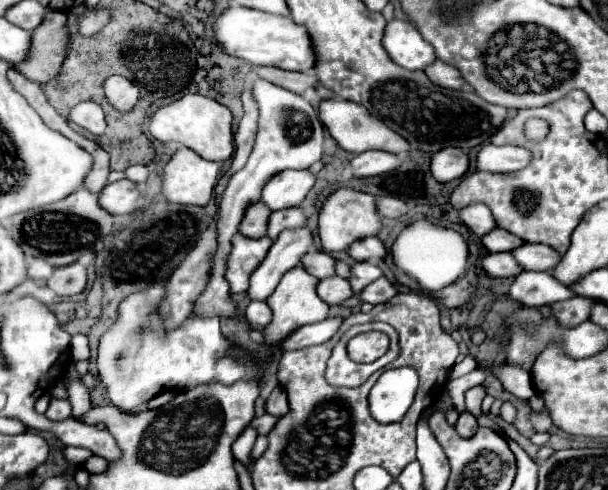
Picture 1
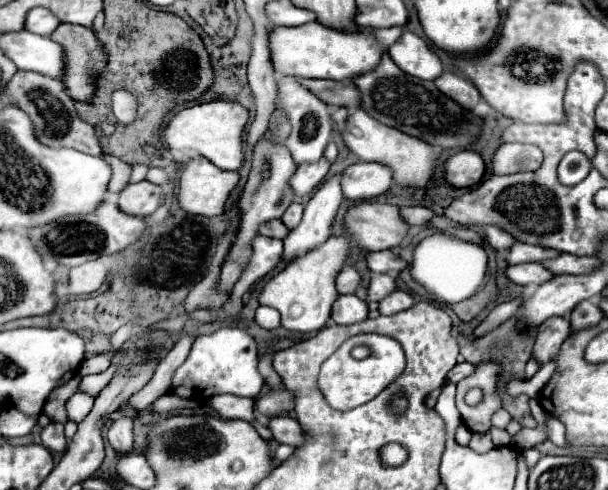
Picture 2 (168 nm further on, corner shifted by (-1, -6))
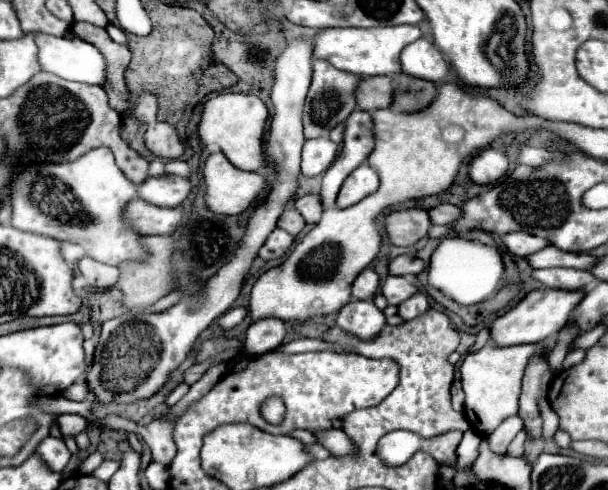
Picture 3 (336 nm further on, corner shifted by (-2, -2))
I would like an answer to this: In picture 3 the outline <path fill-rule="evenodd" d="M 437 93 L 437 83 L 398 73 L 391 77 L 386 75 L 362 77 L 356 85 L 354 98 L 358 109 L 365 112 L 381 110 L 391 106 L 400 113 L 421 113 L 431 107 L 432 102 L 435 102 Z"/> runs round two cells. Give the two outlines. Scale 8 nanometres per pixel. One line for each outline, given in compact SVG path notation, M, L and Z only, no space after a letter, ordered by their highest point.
M412 75L392 76L393 93L390 106L400 113L421 113L431 107L438 93L438 84Z
M368 76L362 77L357 83L354 98L359 110L372 112L389 108L392 93L392 76Z

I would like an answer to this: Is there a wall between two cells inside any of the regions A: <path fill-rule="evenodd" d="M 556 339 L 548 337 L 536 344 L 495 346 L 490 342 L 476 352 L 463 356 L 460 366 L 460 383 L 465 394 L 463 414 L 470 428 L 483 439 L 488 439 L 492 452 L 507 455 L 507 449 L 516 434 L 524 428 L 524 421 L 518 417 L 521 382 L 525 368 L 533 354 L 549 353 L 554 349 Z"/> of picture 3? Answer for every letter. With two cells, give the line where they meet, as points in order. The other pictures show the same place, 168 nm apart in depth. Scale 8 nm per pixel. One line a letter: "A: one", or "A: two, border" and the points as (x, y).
A: two, border (516, 413), (506, 417), (487, 438)

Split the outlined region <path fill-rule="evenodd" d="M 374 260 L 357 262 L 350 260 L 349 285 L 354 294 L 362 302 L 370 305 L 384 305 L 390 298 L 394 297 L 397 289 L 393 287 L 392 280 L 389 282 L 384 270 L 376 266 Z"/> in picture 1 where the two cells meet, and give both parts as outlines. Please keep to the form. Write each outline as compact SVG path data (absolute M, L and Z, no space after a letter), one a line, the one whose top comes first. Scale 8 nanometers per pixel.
M350 260L350 279L348 279L348 282L354 294L359 294L364 290L365 286L368 286L368 284L373 283L374 280L381 278L385 274L385 271L380 270L376 264L378 262L374 260L363 262Z
M386 274L381 278L374 280L373 283L364 287L364 290L359 294L355 294L362 302L370 303L370 305L384 305L390 298L394 297L397 289L393 287L392 280L389 282Z

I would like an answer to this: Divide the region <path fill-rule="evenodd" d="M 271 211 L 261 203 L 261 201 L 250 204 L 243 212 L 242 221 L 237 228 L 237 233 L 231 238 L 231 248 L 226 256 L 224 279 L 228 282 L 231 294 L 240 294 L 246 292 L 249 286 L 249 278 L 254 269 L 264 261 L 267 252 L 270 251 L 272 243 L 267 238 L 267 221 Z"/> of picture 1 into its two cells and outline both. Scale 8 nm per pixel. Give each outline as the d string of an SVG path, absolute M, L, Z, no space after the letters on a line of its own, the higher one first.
M261 201L250 204L243 212L242 221L237 228L237 234L241 234L249 239L264 237L270 214L270 209L261 203Z
M237 233L232 236L224 271L231 294L246 292L251 273L264 261L272 243L267 236L258 239L245 238Z

